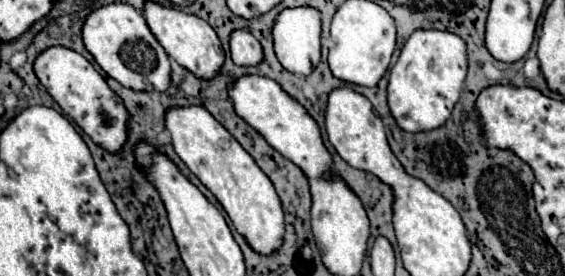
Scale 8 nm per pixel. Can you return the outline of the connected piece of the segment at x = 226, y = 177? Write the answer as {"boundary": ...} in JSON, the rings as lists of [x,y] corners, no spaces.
{"boundary":[[[200,105],[192,107],[178,107],[170,109],[166,113],[166,129],[172,135],[172,145],[180,159],[186,163],[186,167],[204,183],[204,187],[220,201],[224,211],[228,213],[232,225],[240,235],[246,237],[250,247],[262,255],[268,255],[276,251],[282,245],[282,235],[284,235],[284,211],[280,205],[280,199],[274,191],[274,185],[270,179],[264,175],[264,171],[254,163],[254,159],[242,149],[242,145]]]}

